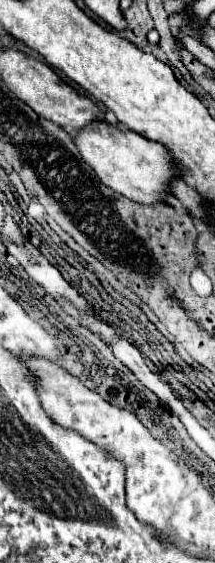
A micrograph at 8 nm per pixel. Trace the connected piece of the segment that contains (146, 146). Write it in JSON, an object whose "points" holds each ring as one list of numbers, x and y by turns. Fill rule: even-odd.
{"points":[[100,120,82,128,74,136,74,144,82,160,86,160,86,164,92,166,98,178,114,192,140,204,158,202,162,200,164,194,168,194,166,184,172,180,176,170,162,144,152,142,130,130,122,132,118,126,110,126,108,122,100,122]]}

